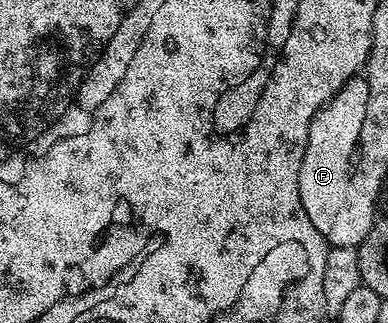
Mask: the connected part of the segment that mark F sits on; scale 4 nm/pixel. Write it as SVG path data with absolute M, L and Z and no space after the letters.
M365 77L350 79L314 116L307 130L298 174L299 204L316 231L328 235L347 193L348 177L357 151L360 129L369 104L369 84Z

